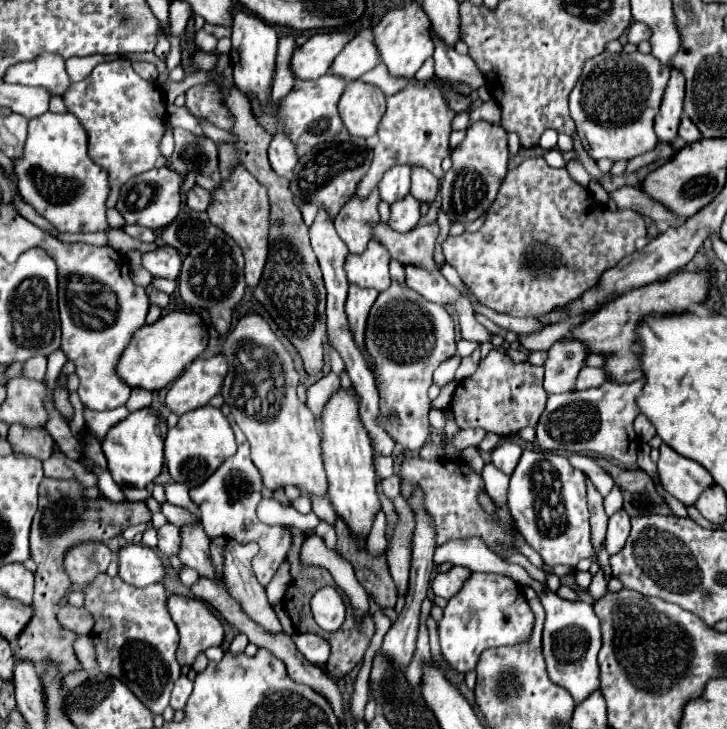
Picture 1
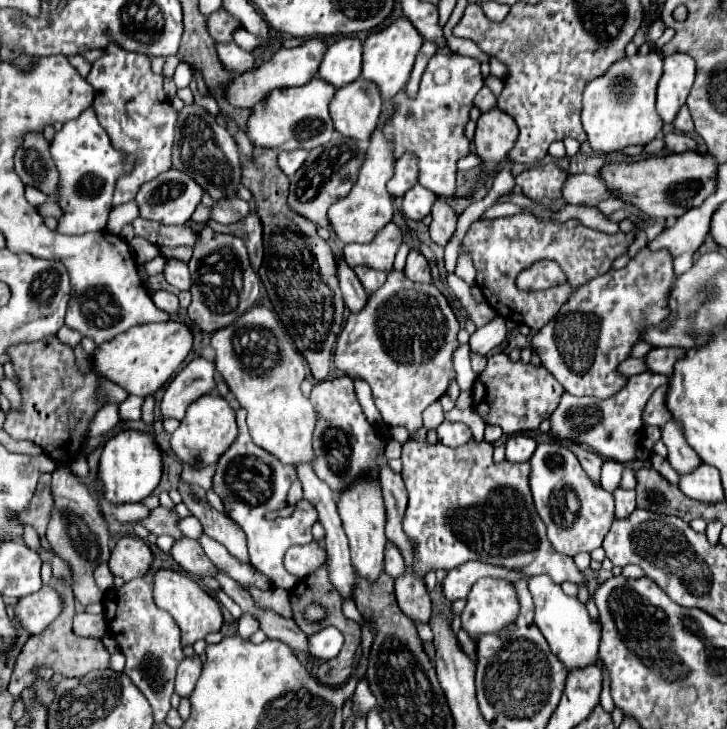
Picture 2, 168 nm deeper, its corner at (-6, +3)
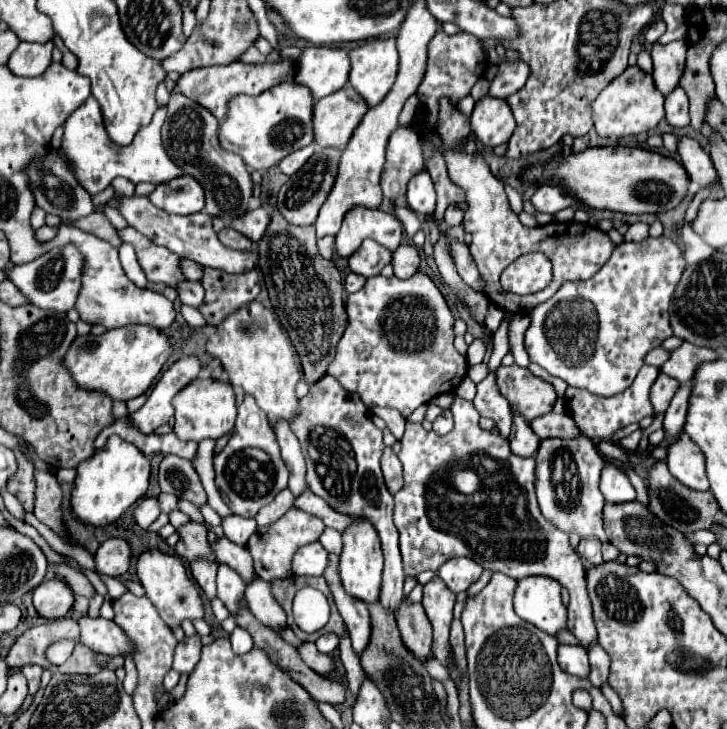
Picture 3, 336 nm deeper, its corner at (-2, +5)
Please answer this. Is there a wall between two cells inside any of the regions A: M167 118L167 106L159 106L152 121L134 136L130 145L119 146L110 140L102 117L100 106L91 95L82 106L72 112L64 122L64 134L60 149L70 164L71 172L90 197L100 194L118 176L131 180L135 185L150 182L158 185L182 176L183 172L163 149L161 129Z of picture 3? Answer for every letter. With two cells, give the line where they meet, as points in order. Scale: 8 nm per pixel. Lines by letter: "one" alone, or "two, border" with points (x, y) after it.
A: one

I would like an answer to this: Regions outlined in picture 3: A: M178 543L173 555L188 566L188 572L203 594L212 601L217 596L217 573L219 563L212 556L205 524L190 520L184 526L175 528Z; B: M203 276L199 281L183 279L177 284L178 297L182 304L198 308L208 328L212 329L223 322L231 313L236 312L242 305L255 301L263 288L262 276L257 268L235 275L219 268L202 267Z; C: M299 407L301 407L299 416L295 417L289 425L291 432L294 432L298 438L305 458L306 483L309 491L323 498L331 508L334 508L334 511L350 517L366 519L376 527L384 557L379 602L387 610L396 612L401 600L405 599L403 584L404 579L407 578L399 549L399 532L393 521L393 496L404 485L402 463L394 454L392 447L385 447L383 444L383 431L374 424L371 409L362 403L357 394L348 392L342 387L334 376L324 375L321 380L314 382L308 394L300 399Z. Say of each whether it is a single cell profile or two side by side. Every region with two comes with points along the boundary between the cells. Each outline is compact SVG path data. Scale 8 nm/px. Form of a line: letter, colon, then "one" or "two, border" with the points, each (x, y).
A: two, border (214, 561), (197, 556), (187, 565)
B: two, border (199, 280), (204, 290), (204, 295), (198, 308)
C: two, border (385, 447), (380, 456), (380, 470), (385, 487), (392, 496)

